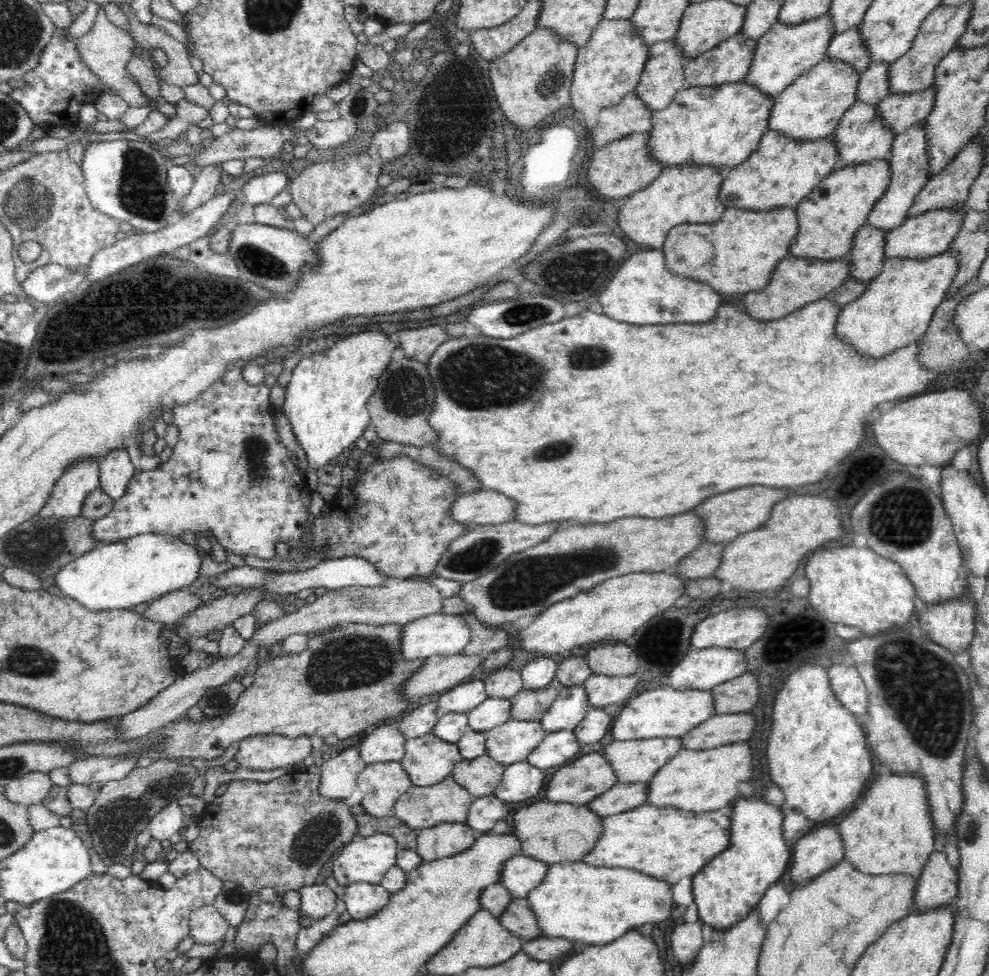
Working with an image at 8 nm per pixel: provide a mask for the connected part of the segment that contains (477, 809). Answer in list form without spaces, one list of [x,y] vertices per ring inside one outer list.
[[[490,794],[474,798],[470,805],[465,823],[482,834],[489,832],[498,820],[503,820],[508,814],[507,802],[502,802],[496,795]]]

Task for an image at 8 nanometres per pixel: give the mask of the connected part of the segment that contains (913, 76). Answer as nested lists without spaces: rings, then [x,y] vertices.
[[[973,1],[956,6],[938,6],[925,18],[910,50],[890,63],[888,71],[890,95],[908,95],[933,86],[937,64],[955,48],[957,40],[965,33],[972,9]]]

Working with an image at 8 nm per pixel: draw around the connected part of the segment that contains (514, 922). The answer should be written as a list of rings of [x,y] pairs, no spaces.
[[[513,897],[498,919],[514,936],[528,941],[543,936],[526,898]]]

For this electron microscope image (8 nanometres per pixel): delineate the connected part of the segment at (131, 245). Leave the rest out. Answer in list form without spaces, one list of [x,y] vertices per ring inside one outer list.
[[[219,189],[218,193],[210,200],[206,200],[204,204],[198,206],[196,210],[190,211],[190,214],[182,216],[182,218],[174,218],[168,226],[163,230],[158,230],[154,234],[138,234],[134,231],[126,235],[123,240],[118,240],[114,245],[108,246],[96,254],[90,260],[90,264],[85,268],[84,275],[86,275],[87,284],[92,284],[97,280],[102,280],[112,274],[118,274],[122,270],[126,270],[128,266],[134,266],[142,261],[154,258],[164,254],[164,252],[174,252],[183,246],[190,246],[194,240],[210,236],[212,228],[216,226],[222,215],[230,208],[232,201],[239,197],[239,192],[235,190],[223,191]]]

